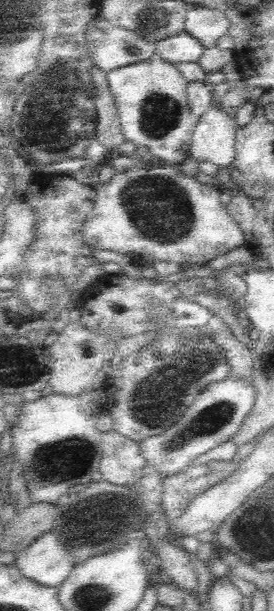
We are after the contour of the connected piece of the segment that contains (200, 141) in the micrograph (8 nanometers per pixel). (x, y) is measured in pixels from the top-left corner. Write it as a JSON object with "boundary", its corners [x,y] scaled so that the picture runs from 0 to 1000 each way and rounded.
{"boundary":[[[777,172],[748,188],[726,191],[726,201],[697,231],[697,257],[726,267],[785,267],[799,277],[828,277],[858,260],[872,205],[843,188]]]}

